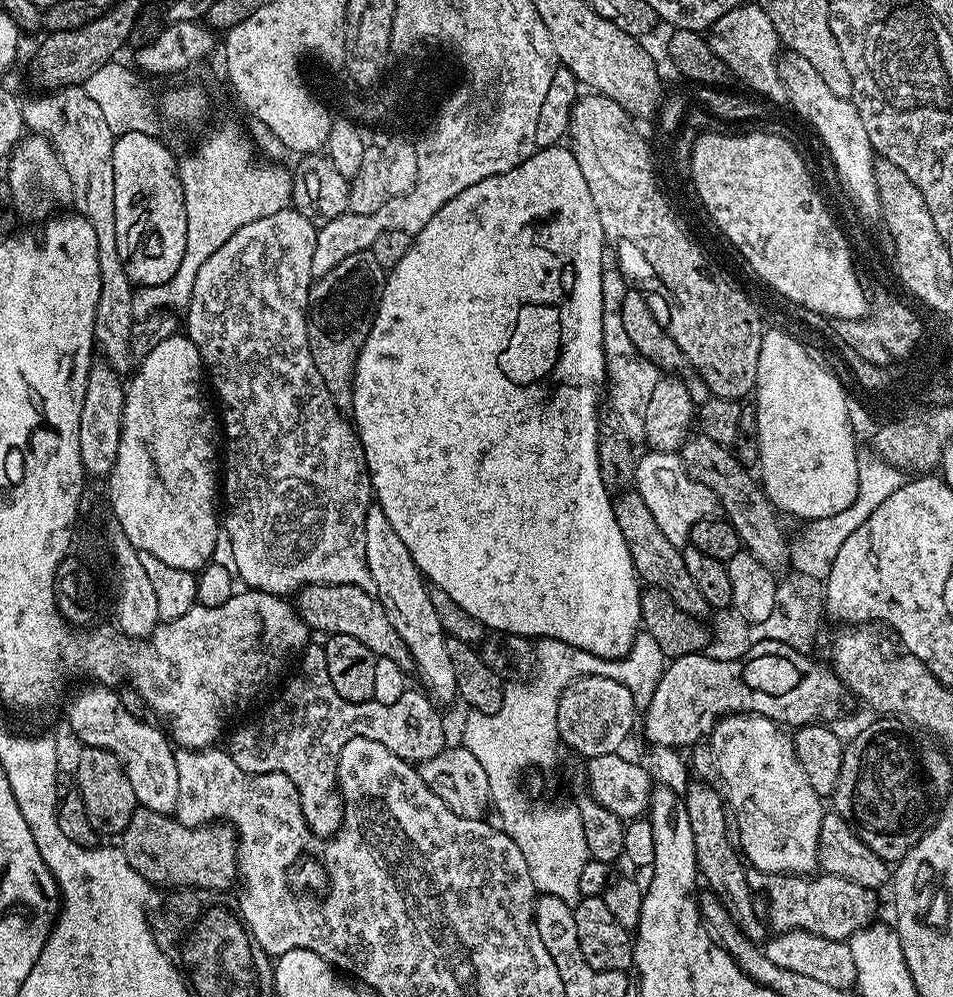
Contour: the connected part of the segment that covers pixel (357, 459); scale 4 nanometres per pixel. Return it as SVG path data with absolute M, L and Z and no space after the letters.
M291 206L278 210L278 214L270 214L266 218L258 218L242 226L242 230L238 230L229 240L222 242L222 246L218 246L218 250L214 250L214 254L210 254L206 262L202 262L198 278L194 278L192 300L186 309L186 334L200 352L200 363L207 379L212 379L212 388L220 399L218 416L222 421L222 436L223 439L224 436L228 439L228 445L225 448L223 445L222 448L222 528L228 532L233 546L235 575L239 579L241 576L248 583L245 585L257 592L296 594L308 584L353 584L364 589L372 588L370 566L366 562L366 514L374 504L372 480L368 477L360 438L356 435L353 425L340 417L343 416L341 409L337 408L330 398L322 382L322 374L318 374L318 366L314 366L314 358L308 345L306 309L308 289L311 288L314 279L312 263L317 231L317 225L302 218L302 214L298 214Z

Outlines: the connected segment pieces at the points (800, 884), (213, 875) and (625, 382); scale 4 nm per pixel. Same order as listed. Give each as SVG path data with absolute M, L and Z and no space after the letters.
M756 869L747 871L748 887L755 893L764 892L768 902L768 917L771 929L776 932L792 932L794 929L802 929L803 932L817 934L822 938L830 938L832 941L847 941L858 930L873 923L876 912L877 893L871 889L858 886L846 878L838 878L837 875L821 873L815 876L805 876L793 873L771 873Z
M137 806L122 834L122 847L130 866L134 866L134 870L138 870L140 877L148 881L149 885L165 884L168 890L208 888L212 892L223 893L224 888L237 883L237 860L233 857L232 832L228 828L212 828L212 831L206 832L200 827L191 828L171 815Z
M606 246L602 250L602 346L608 359L608 379L610 387L607 389L607 399L612 399L611 415L618 418L622 430L626 430L626 438L633 442L643 441L645 435L645 411L649 406L649 399L653 396L654 386L657 386L662 373L630 342L629 336L622 323L622 298L630 290L620 263L616 257L616 250Z

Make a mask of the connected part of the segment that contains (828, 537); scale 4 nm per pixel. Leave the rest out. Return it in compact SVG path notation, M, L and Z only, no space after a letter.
M861 447L856 457L860 477L854 502L850 502L850 506L846 506L842 514L807 521L803 525L804 533L789 543L789 563L797 575L825 581L829 576L830 566L833 565L833 558L837 556L846 538L850 538L850 534L854 534L854 530L858 530L858 526L862 526L862 522L866 522L866 518L870 518L870 514L874 514L874 510L878 510L878 506L882 506L882 502L886 502L886 498L890 498L890 494L894 494L894 490L898 490L906 482L905 473L880 457L871 447Z

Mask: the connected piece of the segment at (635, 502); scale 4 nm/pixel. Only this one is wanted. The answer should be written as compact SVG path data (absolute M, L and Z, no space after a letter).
M625 490L619 493L615 497L614 507L616 509L616 517L618 518L618 526L622 530L622 538L626 538L626 546L630 550L632 561L636 567L636 574L641 581L653 588L666 590L666 594L670 594L670 598L678 608L686 610L686 614L701 618L707 617L706 614L709 615L710 612L708 603L706 598L702 598L698 586L694 586L694 582L690 579L690 573L686 570L683 551L676 548L674 542L670 542L670 538L666 538L666 534L662 534L662 529L658 527L658 522L654 522L654 514L650 514L650 509L646 506L646 502L642 502L640 493L635 490Z

